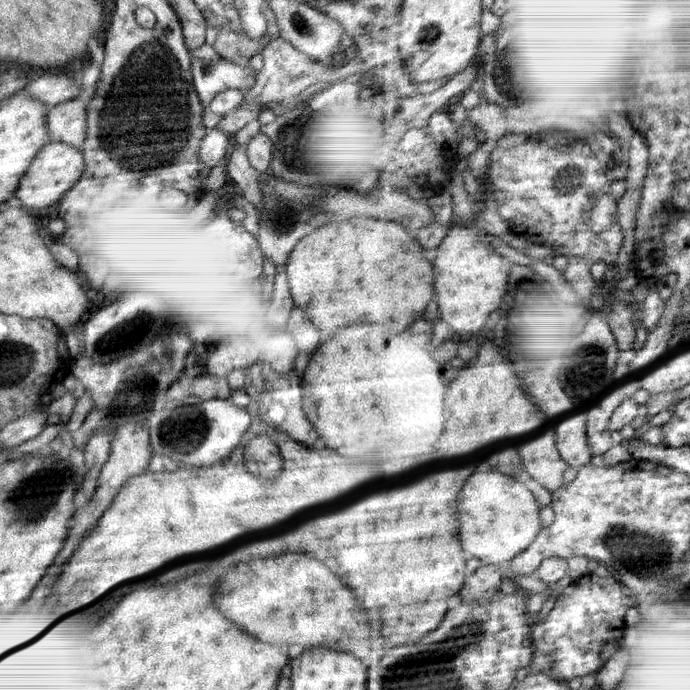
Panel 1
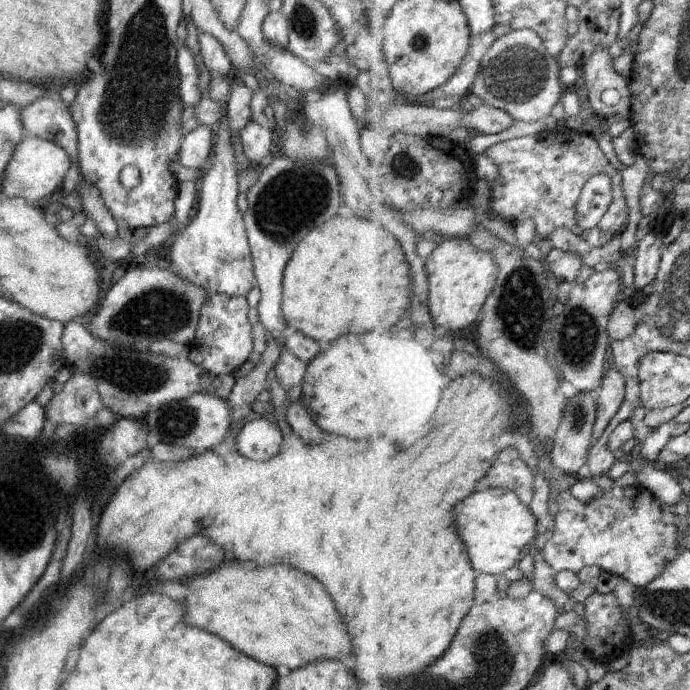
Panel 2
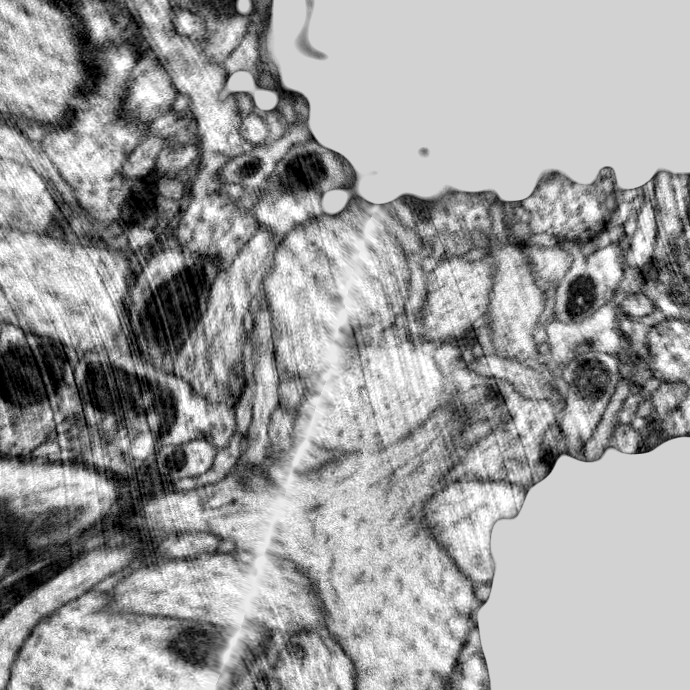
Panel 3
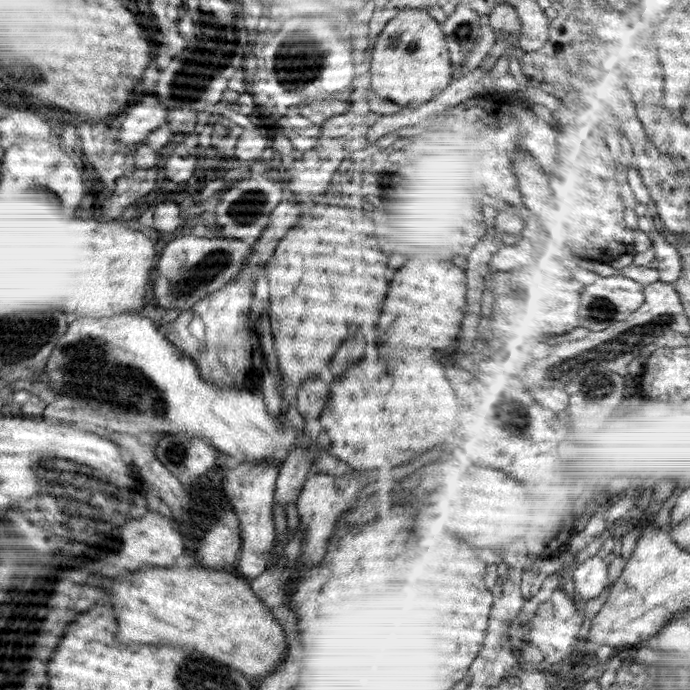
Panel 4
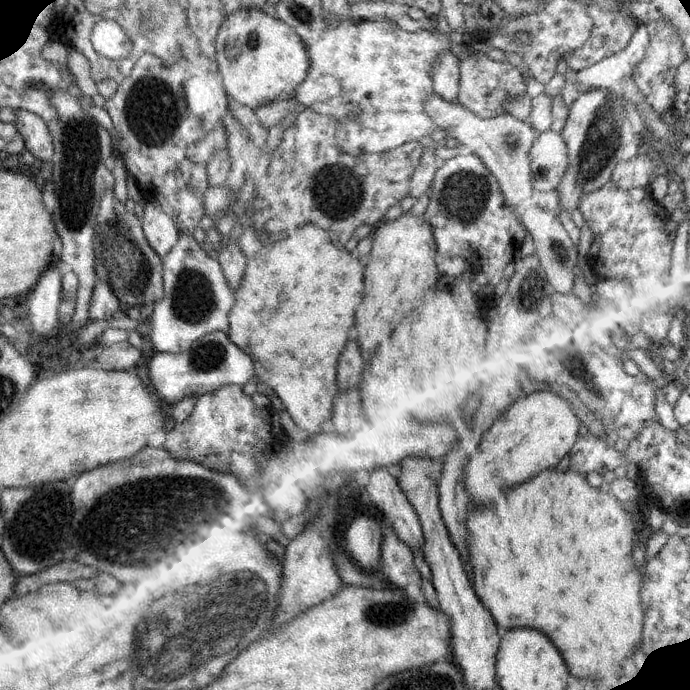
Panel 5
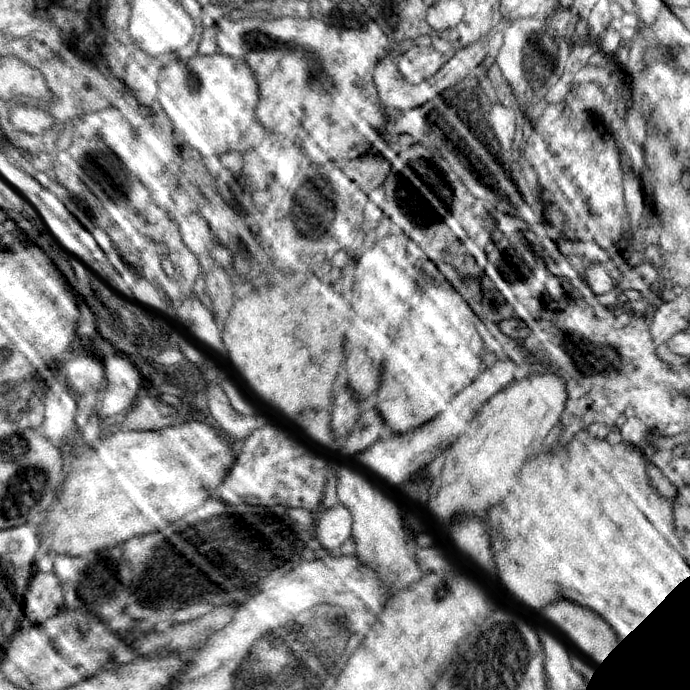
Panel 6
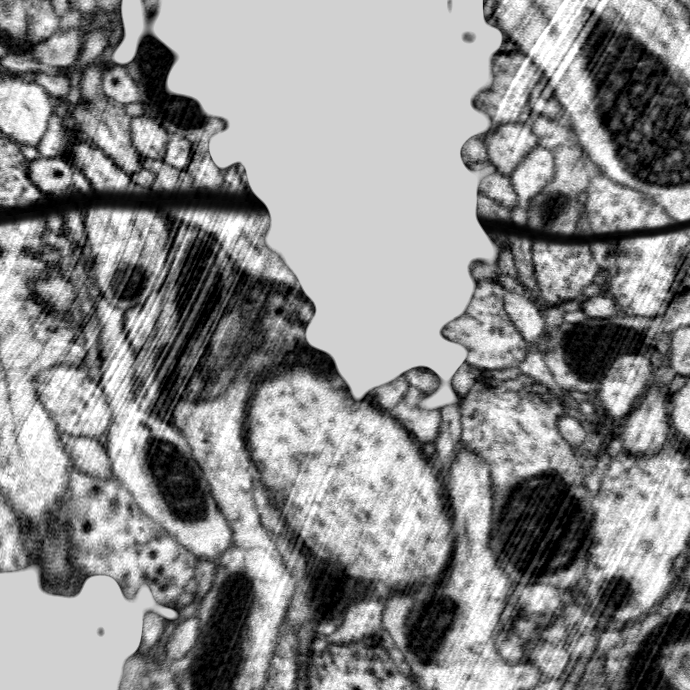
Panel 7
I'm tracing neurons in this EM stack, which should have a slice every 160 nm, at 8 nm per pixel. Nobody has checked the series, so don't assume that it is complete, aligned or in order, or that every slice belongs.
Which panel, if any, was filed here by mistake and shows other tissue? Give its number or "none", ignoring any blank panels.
7

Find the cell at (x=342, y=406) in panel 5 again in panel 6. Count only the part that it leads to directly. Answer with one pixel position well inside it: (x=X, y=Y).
(x=365, y=432)

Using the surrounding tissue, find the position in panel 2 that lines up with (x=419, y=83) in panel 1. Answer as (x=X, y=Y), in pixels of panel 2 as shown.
(x=402, y=81)

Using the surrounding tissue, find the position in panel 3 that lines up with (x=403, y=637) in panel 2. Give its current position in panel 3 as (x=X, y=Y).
(x=399, y=635)

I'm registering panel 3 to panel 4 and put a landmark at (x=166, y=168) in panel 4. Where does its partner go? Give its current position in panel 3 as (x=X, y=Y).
(x=151, y=171)

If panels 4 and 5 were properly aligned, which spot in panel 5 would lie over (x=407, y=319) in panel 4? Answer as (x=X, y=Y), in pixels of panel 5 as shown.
(x=394, y=276)

